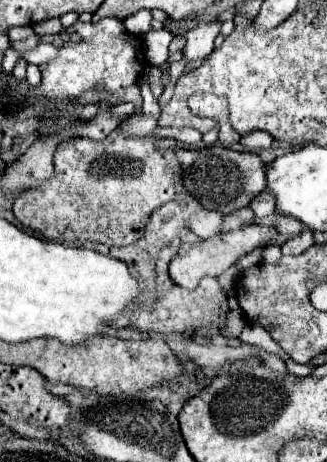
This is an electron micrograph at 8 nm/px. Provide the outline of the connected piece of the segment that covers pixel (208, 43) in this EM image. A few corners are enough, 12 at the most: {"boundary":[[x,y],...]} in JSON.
{"boundary":[[199,22],[191,30],[169,28],[187,40],[183,58],[201,60],[213,50],[221,30],[217,22]]}

